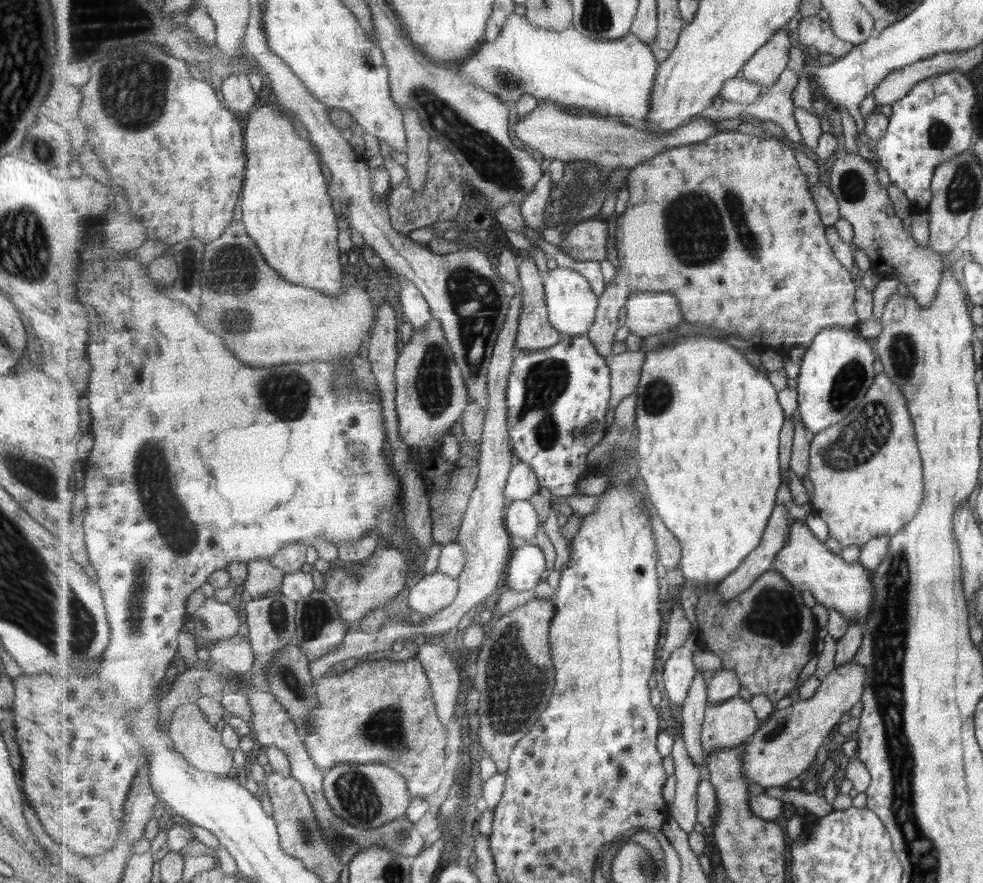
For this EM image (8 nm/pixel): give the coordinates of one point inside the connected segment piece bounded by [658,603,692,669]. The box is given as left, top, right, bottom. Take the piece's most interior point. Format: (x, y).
(678, 629)

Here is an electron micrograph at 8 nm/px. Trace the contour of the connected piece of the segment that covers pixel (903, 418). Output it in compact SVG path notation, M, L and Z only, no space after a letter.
M877 373L876 380L856 404L857 410L853 409L844 421L813 437L808 472L813 488L811 507L814 514L827 524L829 535L843 547L850 544L860 547L878 536L898 535L895 532L912 520L922 501L922 464L911 416L899 388L888 375Z

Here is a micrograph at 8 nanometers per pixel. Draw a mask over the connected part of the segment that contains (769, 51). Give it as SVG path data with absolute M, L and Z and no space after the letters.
M778 30L768 44L762 46L744 66L741 76L758 85L771 88L788 68L791 40L785 30Z

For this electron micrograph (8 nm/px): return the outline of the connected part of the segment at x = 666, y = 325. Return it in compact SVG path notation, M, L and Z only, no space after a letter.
M635 291L626 302L625 325L639 337L661 337L684 320L676 295L668 292Z

